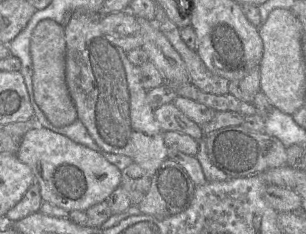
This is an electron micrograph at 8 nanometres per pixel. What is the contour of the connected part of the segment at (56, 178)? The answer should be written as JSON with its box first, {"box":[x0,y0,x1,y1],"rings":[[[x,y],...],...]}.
{"box":[16,125,121,212],"rings":[[[36,125],[24,135],[16,156],[31,168],[43,201],[68,212],[86,211],[105,201],[121,184],[121,170],[99,153],[42,126]]]}

